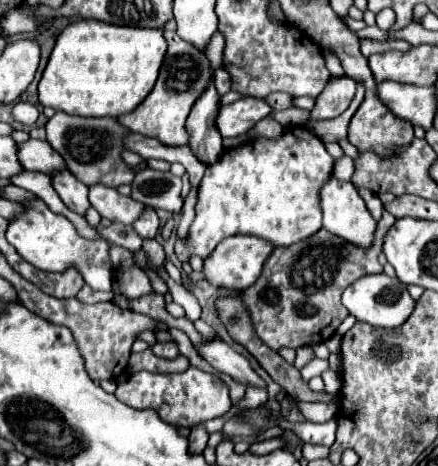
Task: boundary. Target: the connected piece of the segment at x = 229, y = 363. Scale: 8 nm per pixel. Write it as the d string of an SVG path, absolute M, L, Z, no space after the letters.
M211 340L211 342L203 342L197 352L217 370L229 374L231 378L235 378L237 382L241 382L243 386L253 384L253 386L265 386L265 382L251 370L249 362L237 354L229 344L225 344L223 340Z

